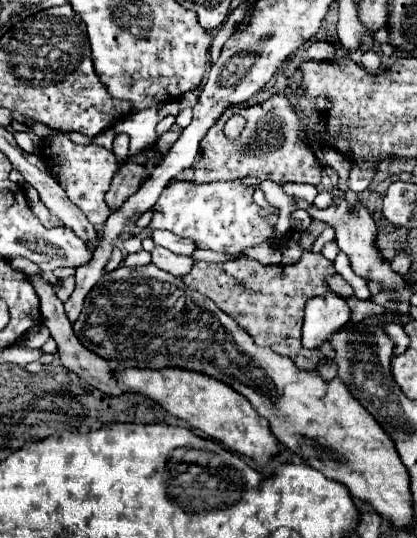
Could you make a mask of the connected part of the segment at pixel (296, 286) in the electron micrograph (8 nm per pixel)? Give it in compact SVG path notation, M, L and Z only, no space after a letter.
M305 250L297 264L265 266L253 258L237 258L227 262L195 262L193 270L181 280L191 290L211 298L225 314L229 314L257 346L267 346L281 356L289 356L299 370L317 370L327 360L309 360L309 350L301 346L303 312L309 298L323 294L327 278L335 274L333 262L323 254Z

